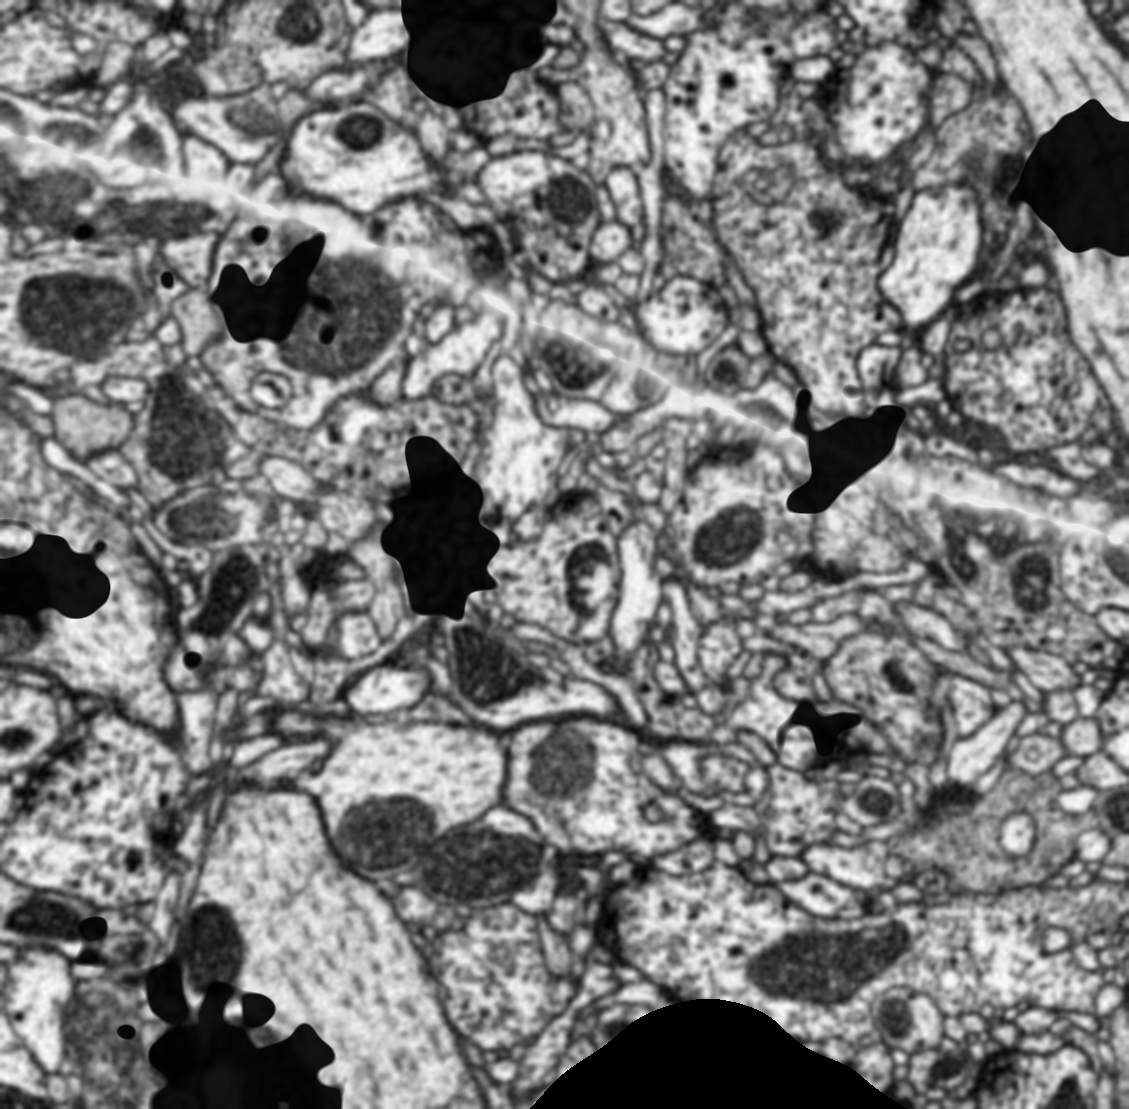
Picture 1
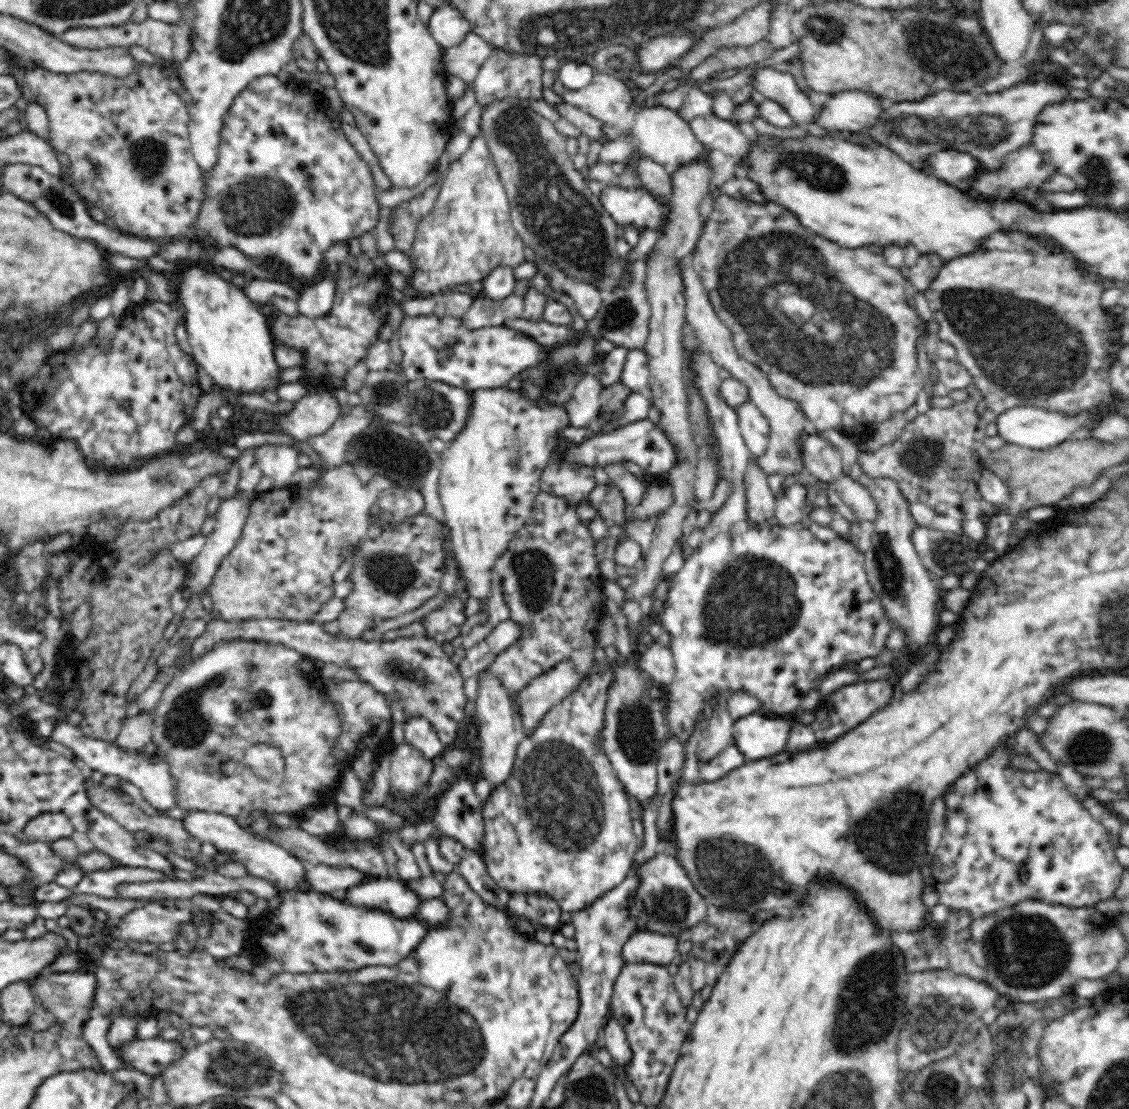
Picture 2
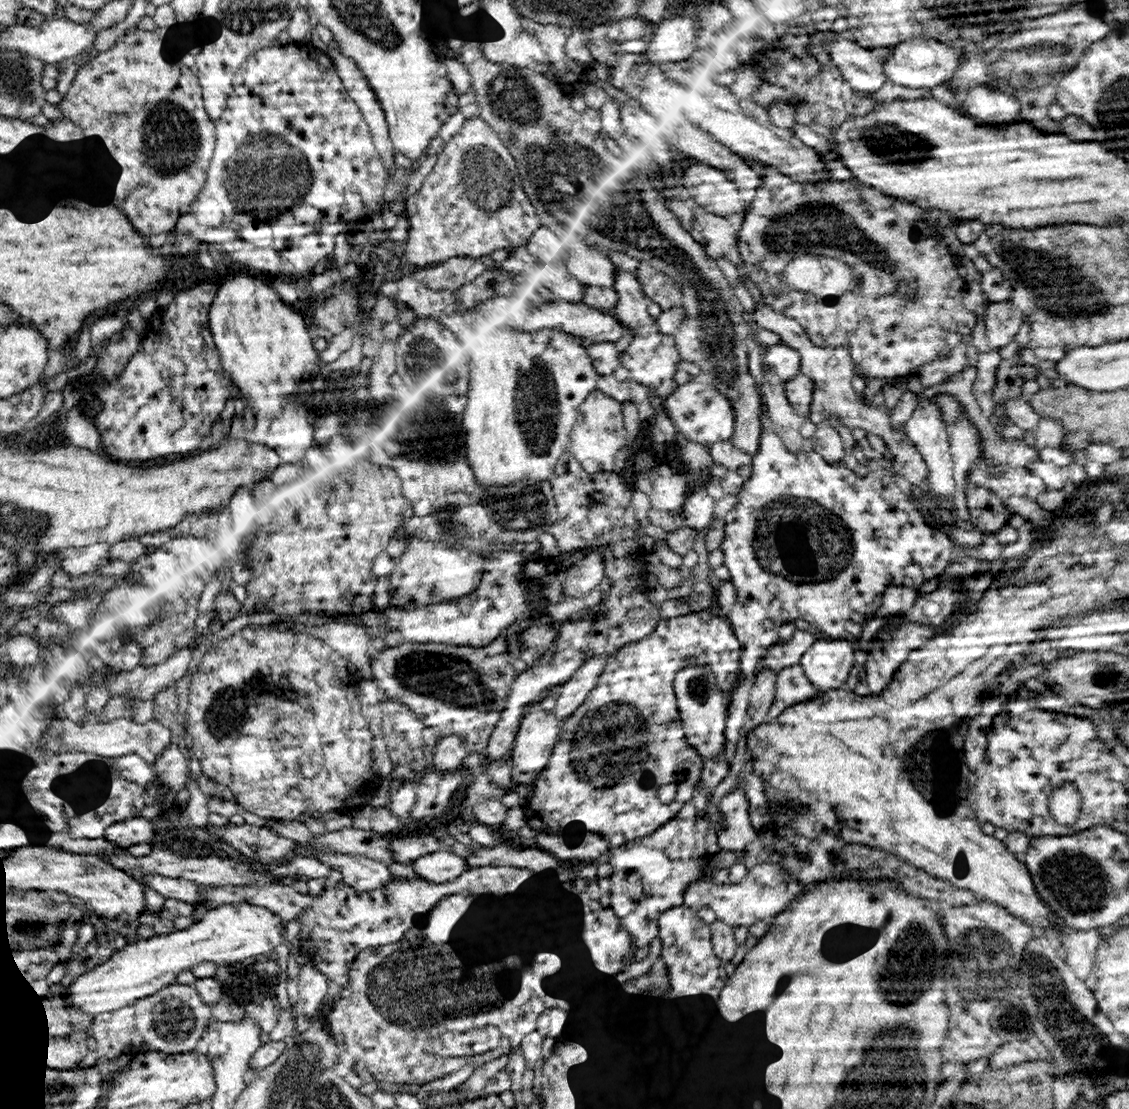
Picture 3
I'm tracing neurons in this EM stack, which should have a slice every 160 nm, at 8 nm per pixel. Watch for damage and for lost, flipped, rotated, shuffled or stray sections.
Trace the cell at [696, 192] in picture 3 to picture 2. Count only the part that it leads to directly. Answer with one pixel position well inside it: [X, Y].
[636, 207]

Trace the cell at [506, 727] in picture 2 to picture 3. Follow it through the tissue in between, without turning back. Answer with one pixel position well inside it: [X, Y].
[532, 750]

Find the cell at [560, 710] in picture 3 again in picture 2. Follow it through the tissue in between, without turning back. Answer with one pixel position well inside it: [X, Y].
[534, 701]

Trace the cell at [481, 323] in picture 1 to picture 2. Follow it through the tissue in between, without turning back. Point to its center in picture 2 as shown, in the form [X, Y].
[755, 429]

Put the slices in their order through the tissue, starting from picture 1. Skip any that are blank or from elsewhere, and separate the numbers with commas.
1, 2, 3

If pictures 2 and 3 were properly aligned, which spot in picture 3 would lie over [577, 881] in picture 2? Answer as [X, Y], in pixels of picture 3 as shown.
[610, 821]

